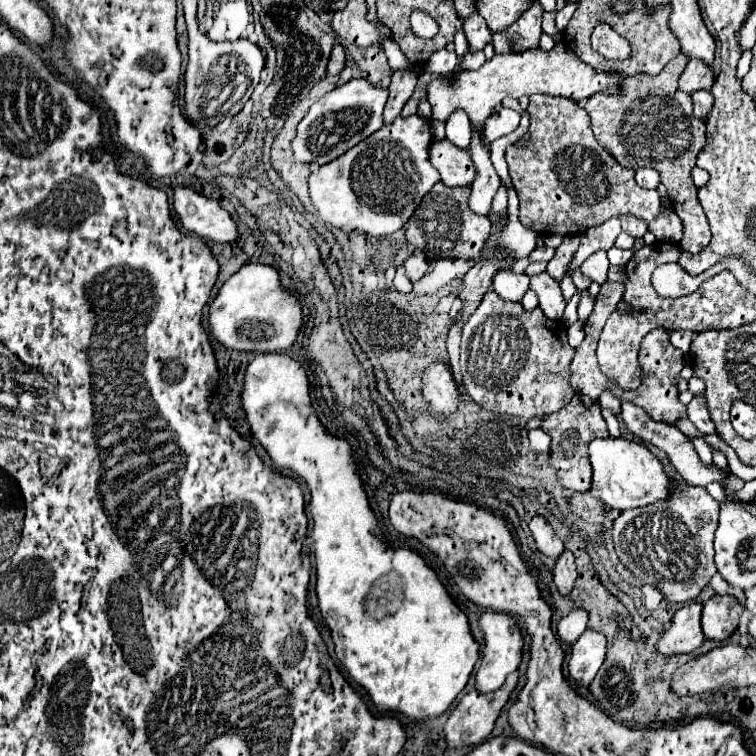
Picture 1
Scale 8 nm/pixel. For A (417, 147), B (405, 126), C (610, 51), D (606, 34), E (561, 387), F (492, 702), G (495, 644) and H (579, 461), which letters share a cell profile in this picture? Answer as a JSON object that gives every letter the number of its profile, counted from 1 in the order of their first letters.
{"A":1,"B":1,"C":2,"D":2,"E":3,"F":4,"G":5,"H":6}

